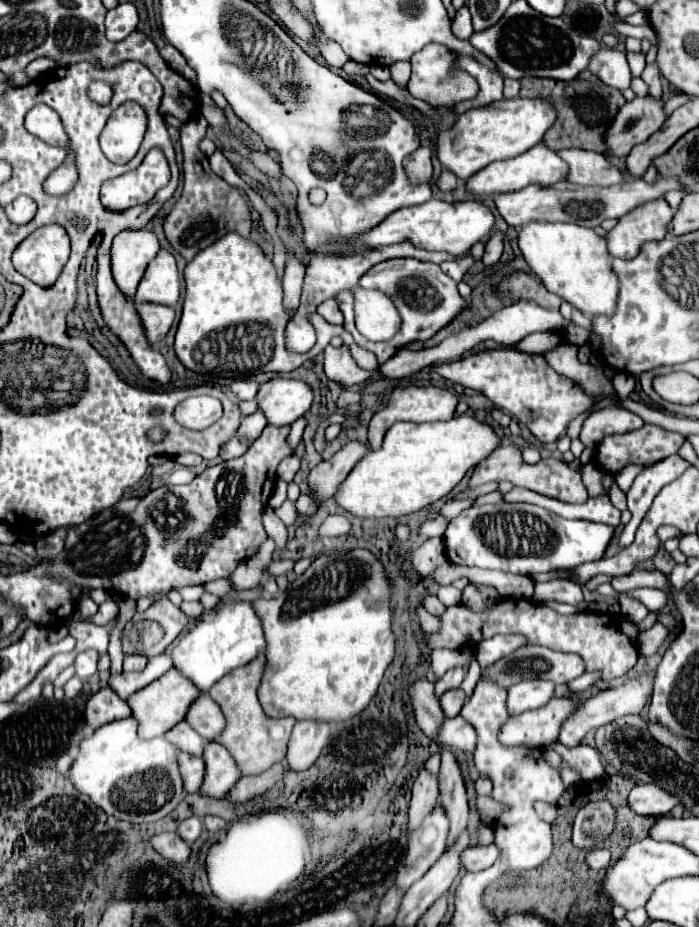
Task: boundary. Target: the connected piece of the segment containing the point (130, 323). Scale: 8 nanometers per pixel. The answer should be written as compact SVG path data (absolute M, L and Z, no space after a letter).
M102 281L102 283L98 283L98 303L100 303L100 311L102 311L102 317L104 317L104 321L106 321L106 325L122 339L122 343L128 347L128 351L130 351L130 355L134 357L134 361L138 363L138 367L140 367L140 371L146 375L146 377L150 377L150 379L154 379L154 381L158 381L158 383L168 383L168 365L166 365L166 359L162 357L162 353L160 351L156 351L150 343L148 343L148 339L146 339L146 335L144 335L144 325L142 325L142 319L140 319L140 315L138 315L138 311L136 311L136 301L132 299L132 297L126 297L120 289L118 289L118 285L112 281Z

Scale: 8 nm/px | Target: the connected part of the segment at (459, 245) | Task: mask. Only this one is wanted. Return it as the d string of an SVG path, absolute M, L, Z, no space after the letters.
M430 199L428 203L416 205L416 207L404 207L400 211L394 211L380 223L380 227L374 227L360 243L364 247L374 247L374 245L390 245L390 243L400 243L400 241L412 241L420 249L428 251L448 251L452 255L466 255L474 243L482 241L486 243L496 227L496 219L492 211L480 203L480 201L460 201L460 203L448 203L442 199Z

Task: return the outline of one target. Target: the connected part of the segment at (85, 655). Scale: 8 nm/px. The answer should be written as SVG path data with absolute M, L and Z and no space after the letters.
M88 649L82 651L76 659L74 659L74 669L76 669L76 677L86 681L96 673L96 663L98 663L98 651Z

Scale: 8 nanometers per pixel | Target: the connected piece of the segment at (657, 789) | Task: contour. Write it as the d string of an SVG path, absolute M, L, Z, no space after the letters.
M656 783L636 785L628 795L630 807L640 815L664 815L678 807L680 799Z

